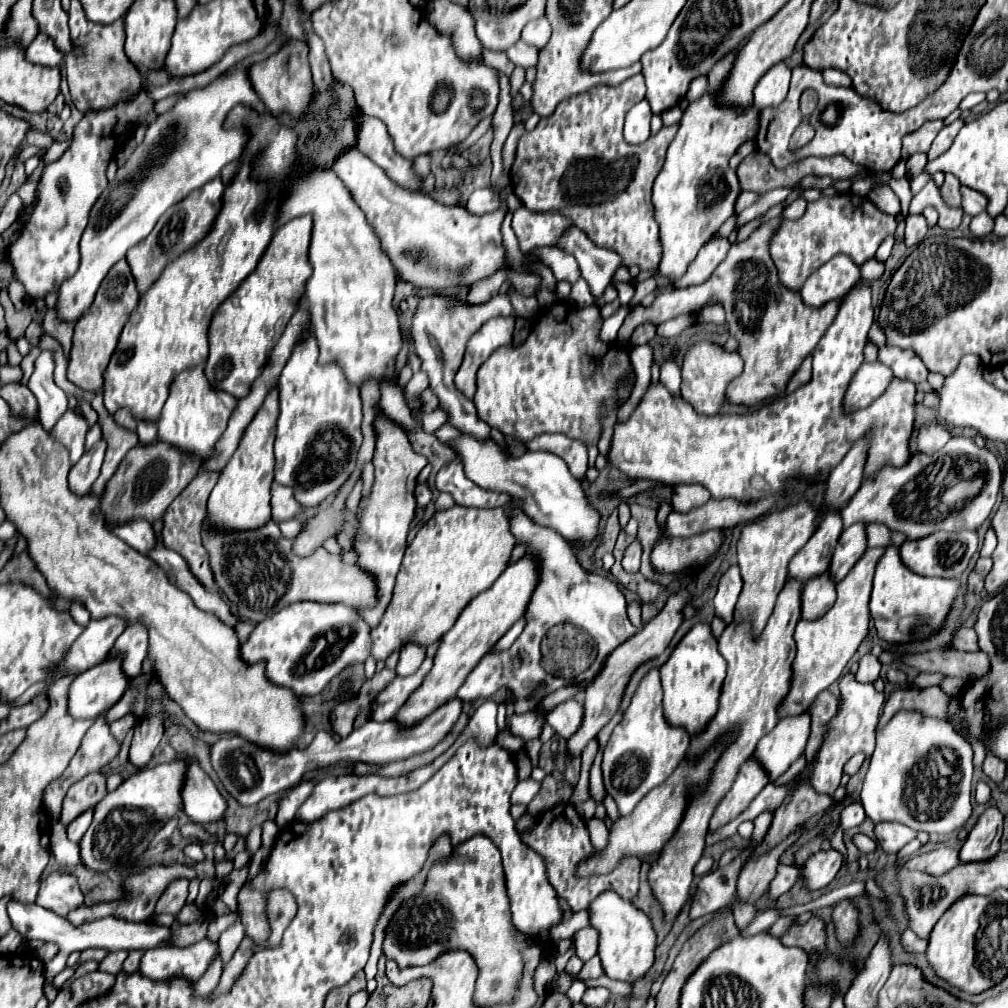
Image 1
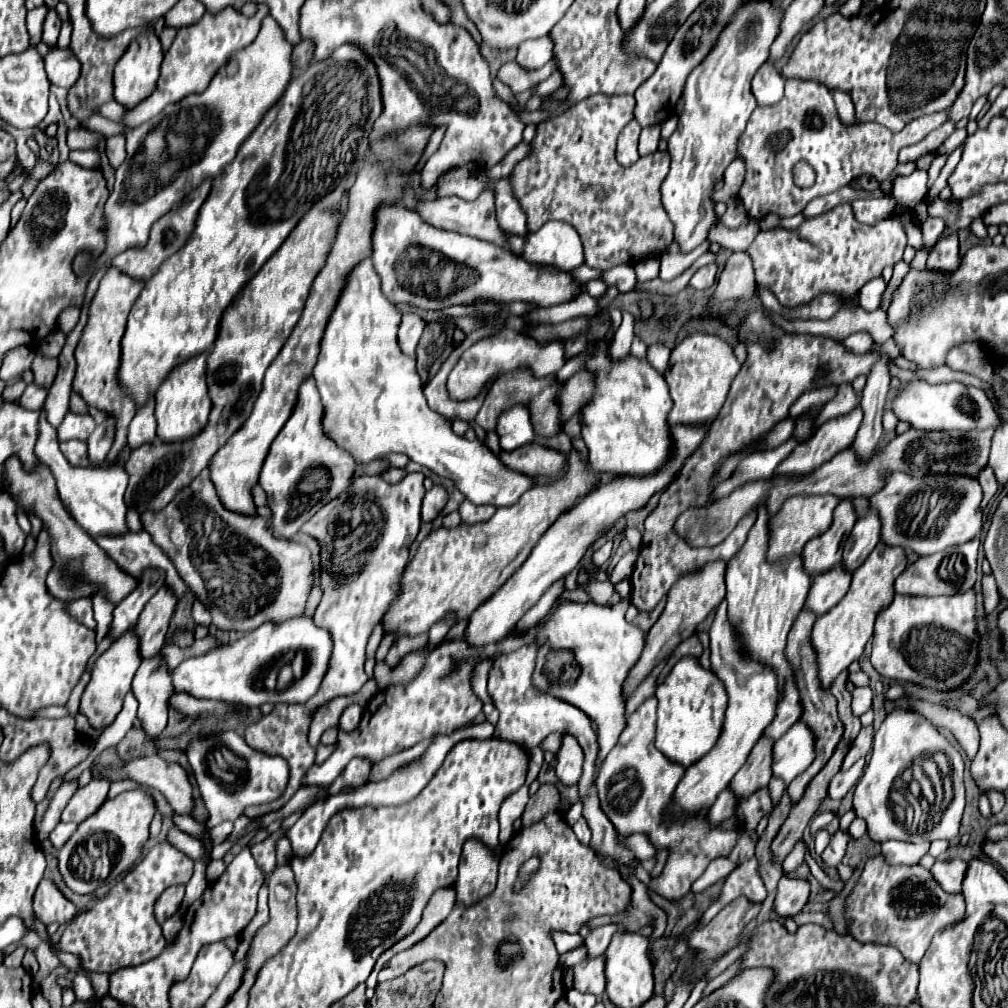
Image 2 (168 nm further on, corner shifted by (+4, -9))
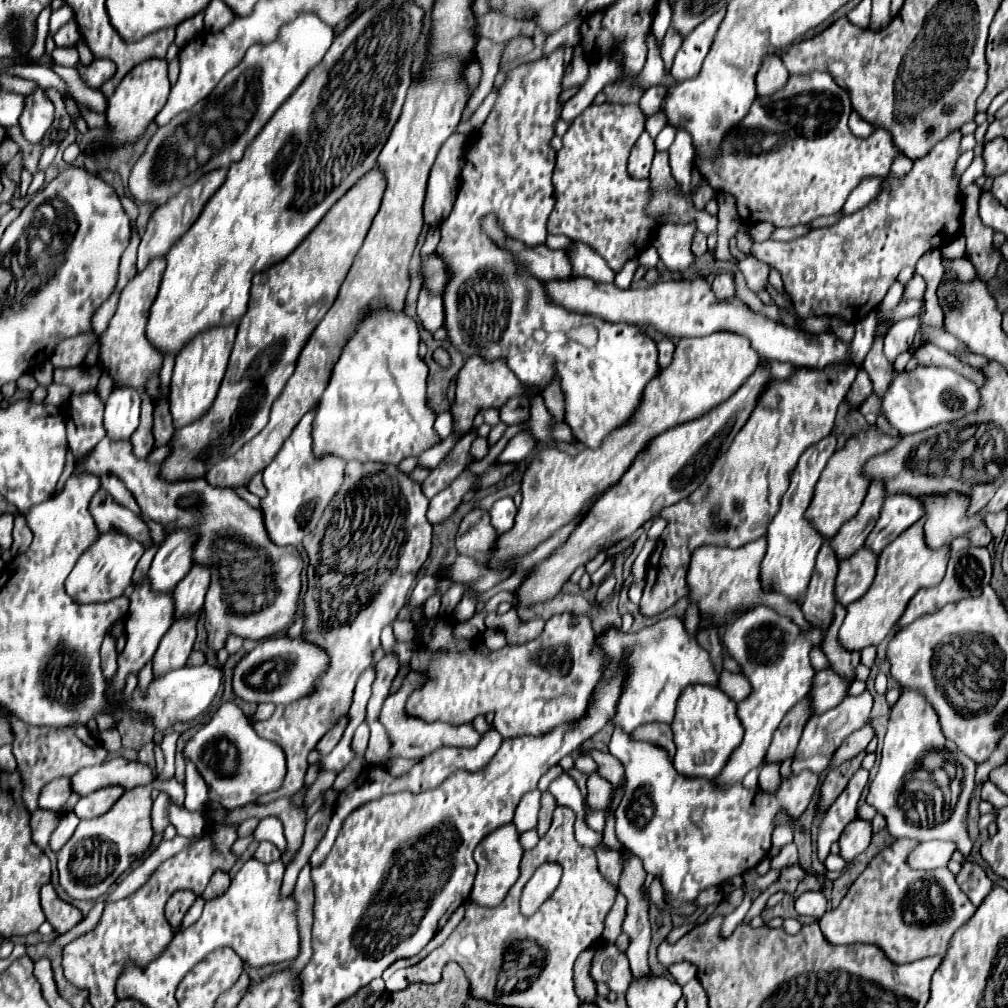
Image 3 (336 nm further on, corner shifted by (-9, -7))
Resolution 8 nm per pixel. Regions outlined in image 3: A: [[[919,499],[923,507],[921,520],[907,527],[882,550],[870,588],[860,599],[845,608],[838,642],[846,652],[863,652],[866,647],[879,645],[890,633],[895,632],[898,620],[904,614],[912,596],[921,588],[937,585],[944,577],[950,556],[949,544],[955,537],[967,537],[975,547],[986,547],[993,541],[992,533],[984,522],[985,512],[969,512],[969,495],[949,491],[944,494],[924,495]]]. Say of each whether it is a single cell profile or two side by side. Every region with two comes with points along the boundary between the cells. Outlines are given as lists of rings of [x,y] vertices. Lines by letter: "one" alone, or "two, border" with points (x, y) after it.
A: two, border (921, 519), (923, 522), (922, 538), (931, 548), (937, 549), (946, 544), (948, 545)

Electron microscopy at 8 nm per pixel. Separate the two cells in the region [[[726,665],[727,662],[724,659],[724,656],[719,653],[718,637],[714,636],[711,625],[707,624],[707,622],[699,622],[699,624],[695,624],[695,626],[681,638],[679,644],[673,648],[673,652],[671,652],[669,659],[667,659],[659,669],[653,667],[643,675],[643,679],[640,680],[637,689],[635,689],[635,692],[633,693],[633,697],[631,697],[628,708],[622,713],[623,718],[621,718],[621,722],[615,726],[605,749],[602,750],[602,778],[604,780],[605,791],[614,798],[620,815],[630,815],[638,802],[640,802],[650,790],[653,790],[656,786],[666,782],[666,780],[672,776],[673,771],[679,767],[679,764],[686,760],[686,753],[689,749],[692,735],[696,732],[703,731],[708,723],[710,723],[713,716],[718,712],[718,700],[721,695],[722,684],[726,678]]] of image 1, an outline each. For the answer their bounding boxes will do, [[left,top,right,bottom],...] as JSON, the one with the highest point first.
[[659,622,726,735],[602,668,690,815]]

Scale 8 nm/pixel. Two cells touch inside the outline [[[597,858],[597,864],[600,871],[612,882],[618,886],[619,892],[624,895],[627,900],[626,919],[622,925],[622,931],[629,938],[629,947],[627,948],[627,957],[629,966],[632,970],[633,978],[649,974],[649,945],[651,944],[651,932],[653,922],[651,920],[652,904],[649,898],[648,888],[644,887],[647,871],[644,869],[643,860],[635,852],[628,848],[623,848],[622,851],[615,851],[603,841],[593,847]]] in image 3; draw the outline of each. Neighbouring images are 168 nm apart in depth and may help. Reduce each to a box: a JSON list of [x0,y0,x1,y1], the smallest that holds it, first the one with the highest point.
[[593,841,622,884],[618,848,653,978]]

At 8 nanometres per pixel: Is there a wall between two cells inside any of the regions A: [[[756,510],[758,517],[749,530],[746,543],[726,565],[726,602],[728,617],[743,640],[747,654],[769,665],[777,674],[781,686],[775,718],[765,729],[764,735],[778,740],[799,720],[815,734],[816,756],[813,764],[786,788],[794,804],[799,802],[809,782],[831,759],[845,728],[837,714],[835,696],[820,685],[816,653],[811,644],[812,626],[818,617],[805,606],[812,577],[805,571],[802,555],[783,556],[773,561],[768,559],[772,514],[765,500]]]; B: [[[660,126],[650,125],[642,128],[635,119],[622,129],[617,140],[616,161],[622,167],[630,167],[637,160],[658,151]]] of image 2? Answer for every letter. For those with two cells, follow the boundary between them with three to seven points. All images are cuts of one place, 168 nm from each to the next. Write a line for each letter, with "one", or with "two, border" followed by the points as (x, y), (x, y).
A: two, border (804, 604), (788, 631), (785, 645), (785, 656), (794, 672), (799, 692), (800, 720)
B: two, border (642, 128), (637, 143), (637, 152), (640, 157)

